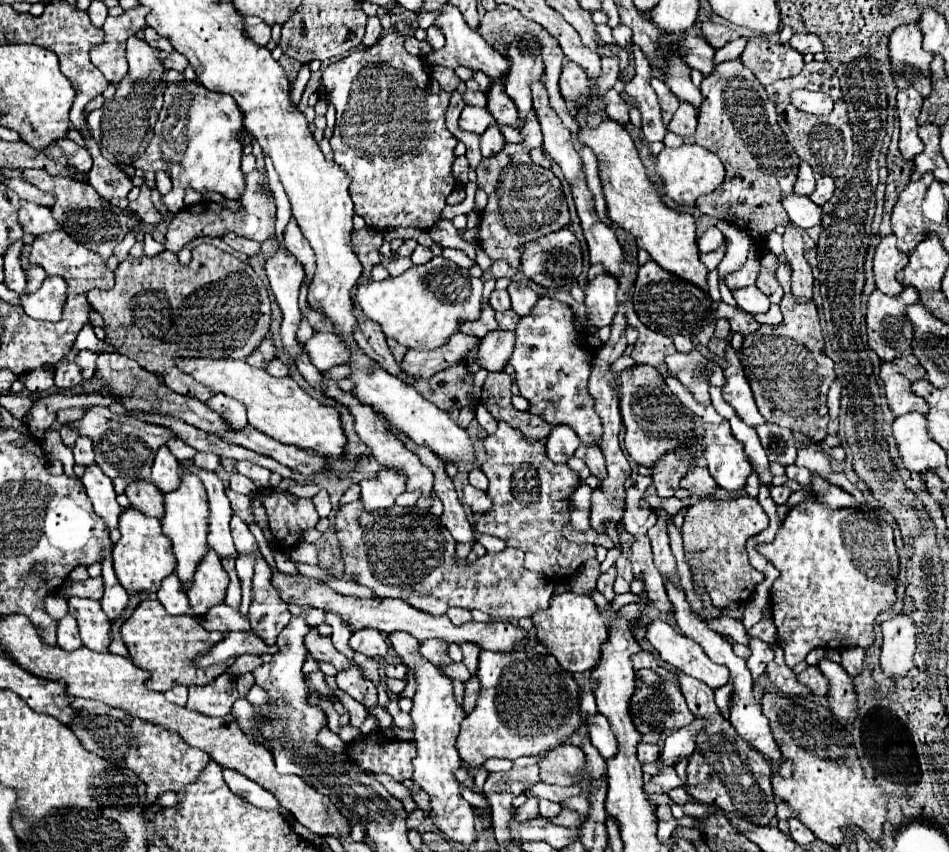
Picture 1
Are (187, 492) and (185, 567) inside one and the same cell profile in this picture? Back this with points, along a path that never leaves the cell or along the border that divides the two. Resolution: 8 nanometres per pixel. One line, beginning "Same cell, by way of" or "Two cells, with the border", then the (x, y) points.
Same cell, by way of (191, 530)

